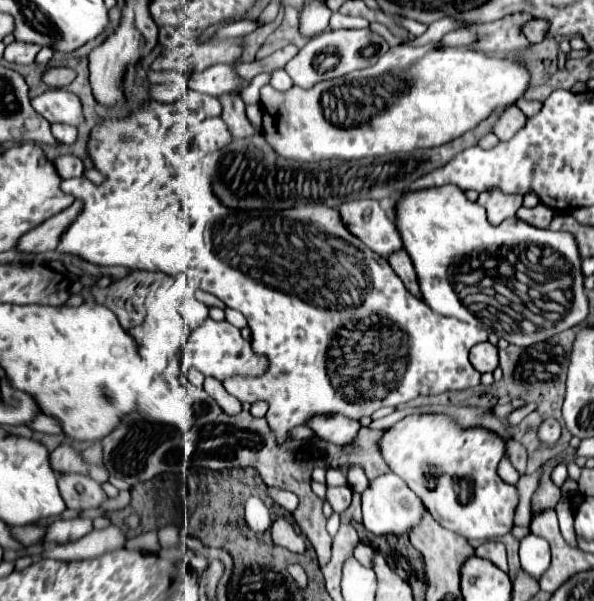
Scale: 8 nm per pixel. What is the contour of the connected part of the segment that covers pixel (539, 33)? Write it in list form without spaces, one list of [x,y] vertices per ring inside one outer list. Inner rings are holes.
[[[531,18],[523,24],[523,34],[529,38],[529,42],[541,42],[547,36],[547,20]]]

